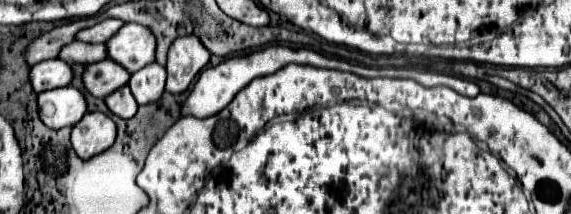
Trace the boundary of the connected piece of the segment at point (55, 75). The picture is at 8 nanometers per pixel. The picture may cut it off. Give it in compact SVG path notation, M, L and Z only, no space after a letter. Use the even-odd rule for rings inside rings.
M49 59L33 65L31 83L37 93L67 87L73 81L73 69L63 59Z

